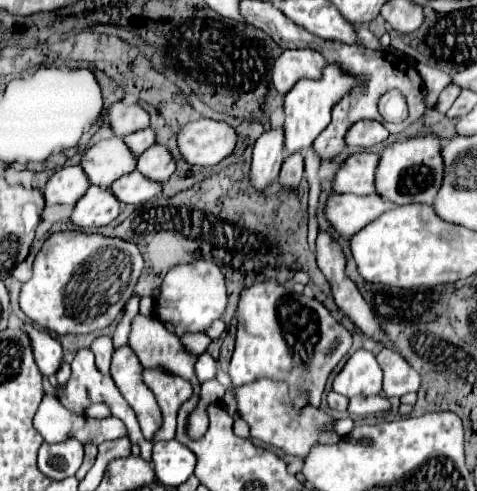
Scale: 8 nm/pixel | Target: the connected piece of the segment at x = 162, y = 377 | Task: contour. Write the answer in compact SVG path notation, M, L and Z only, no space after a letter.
M144 369L142 375L144 375L144 383L148 383L148 389L156 395L156 401L158 401L158 405L162 409L162 417L164 417L160 431L156 431L156 435L152 437L152 443L174 439L176 413L178 413L180 405L192 395L192 385L162 369L160 371Z

